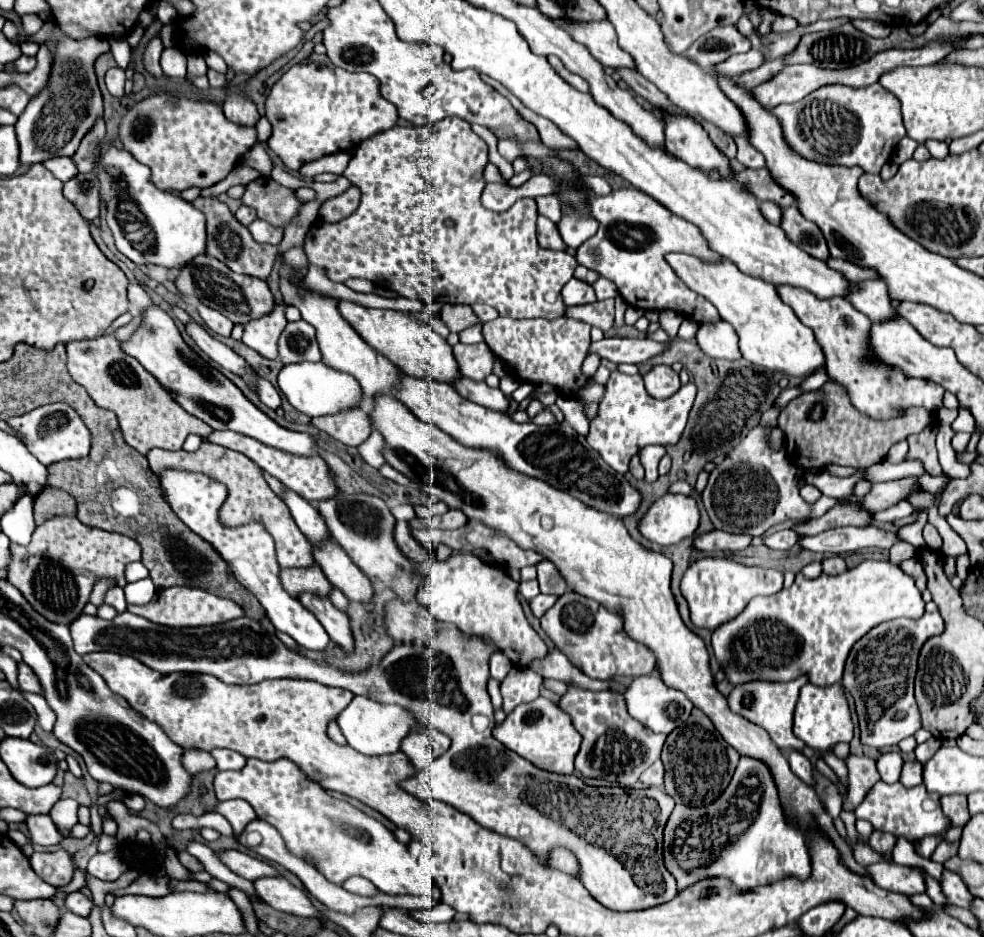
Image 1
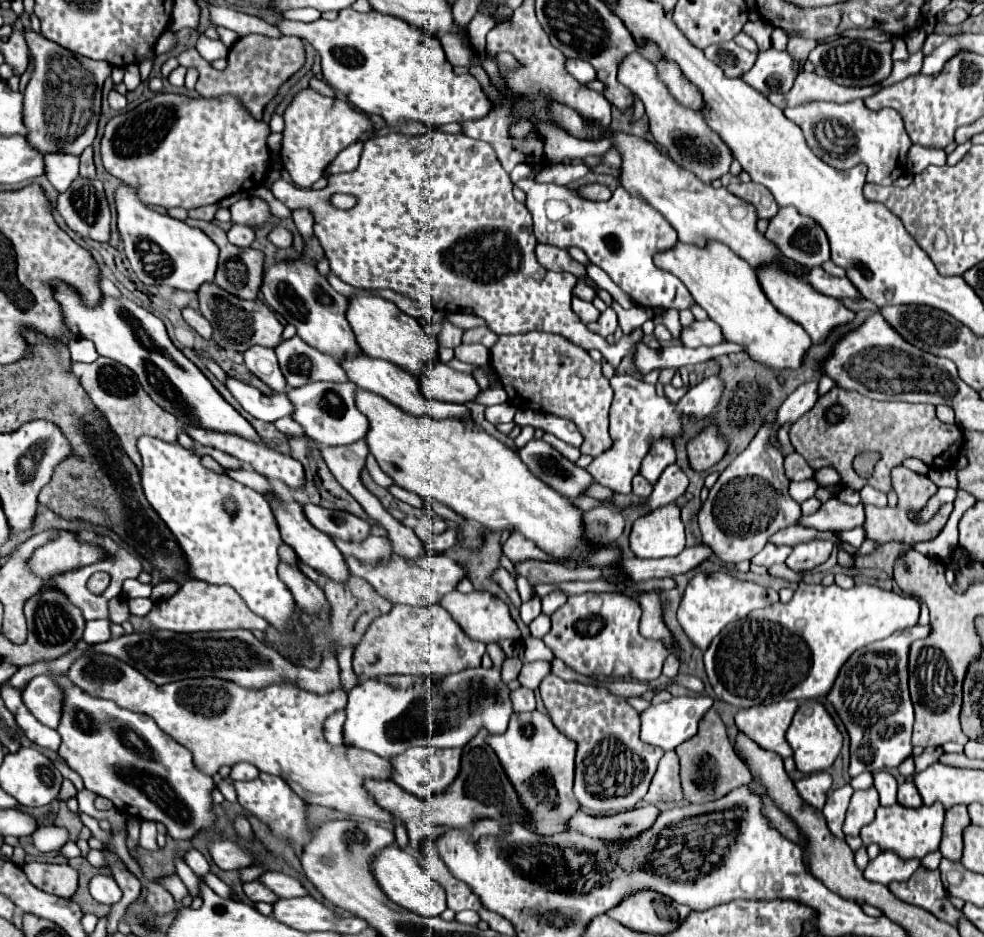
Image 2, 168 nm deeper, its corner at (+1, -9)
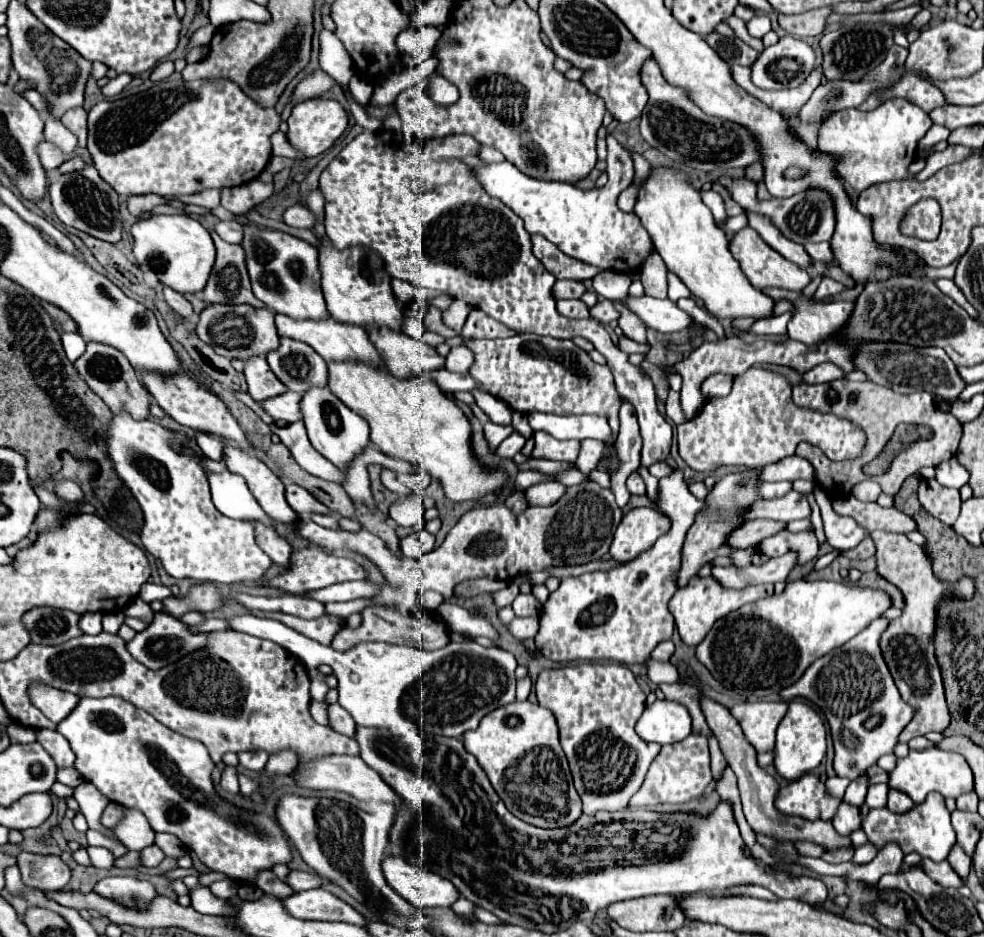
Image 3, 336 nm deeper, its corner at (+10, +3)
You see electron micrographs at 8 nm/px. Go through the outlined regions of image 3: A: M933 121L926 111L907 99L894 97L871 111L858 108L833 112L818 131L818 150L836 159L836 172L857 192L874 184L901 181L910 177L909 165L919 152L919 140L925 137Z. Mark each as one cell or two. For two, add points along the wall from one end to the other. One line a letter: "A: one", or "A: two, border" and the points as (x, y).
A: one

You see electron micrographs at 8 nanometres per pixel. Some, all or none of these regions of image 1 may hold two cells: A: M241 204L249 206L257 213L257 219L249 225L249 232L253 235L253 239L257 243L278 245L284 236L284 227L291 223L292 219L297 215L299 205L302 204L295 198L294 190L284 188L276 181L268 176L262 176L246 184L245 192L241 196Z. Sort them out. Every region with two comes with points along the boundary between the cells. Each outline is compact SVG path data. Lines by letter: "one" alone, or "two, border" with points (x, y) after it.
A: two, border (257, 219), (269, 221), (283, 229)

